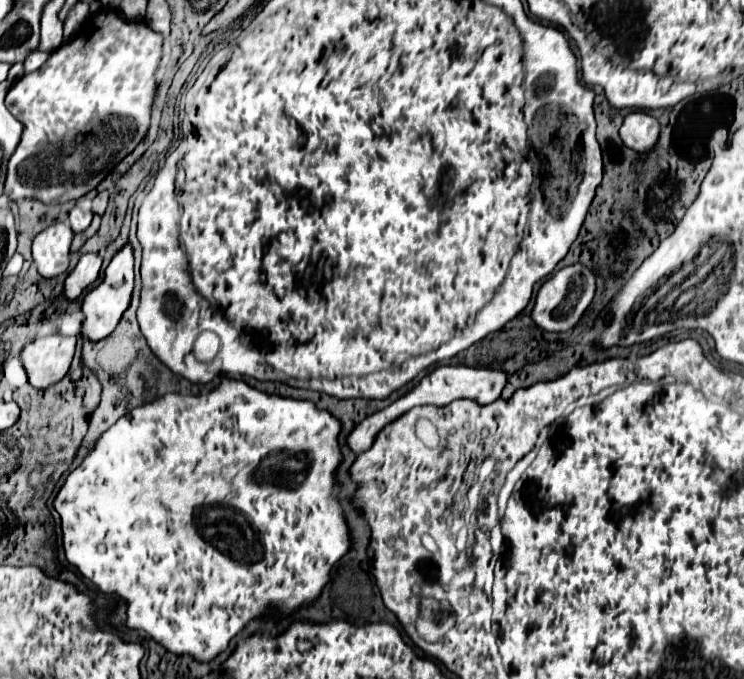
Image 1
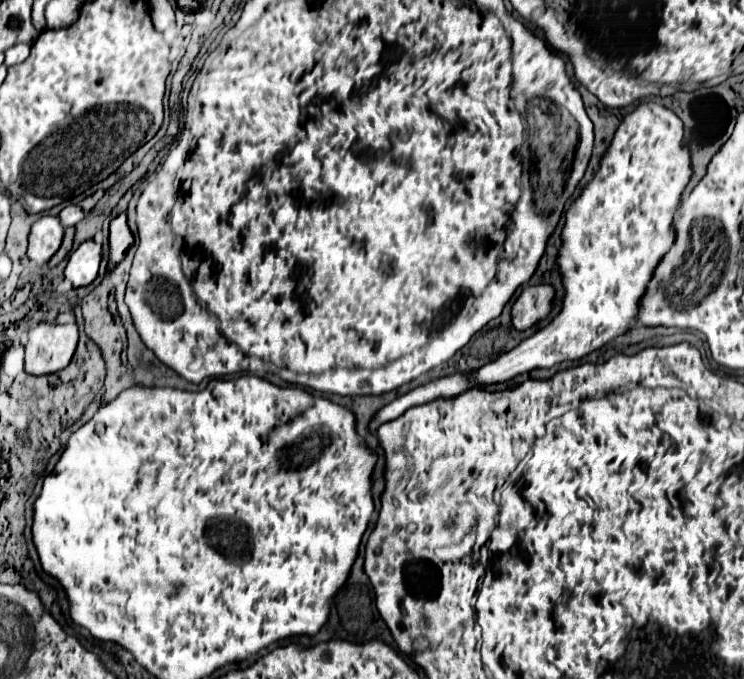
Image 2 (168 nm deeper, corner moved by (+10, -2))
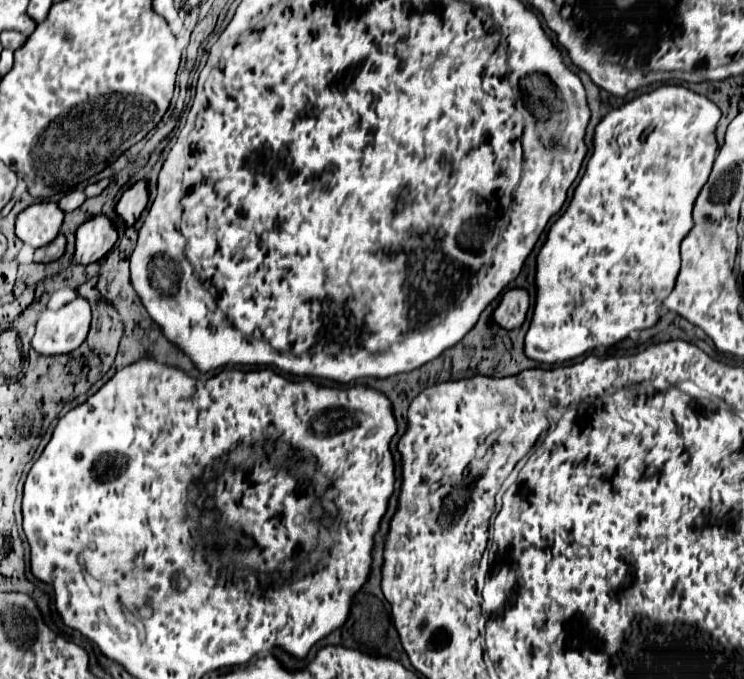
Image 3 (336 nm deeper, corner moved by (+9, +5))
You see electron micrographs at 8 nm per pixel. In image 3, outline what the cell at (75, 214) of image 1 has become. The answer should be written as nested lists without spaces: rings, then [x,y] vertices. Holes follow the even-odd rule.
[[[75,189],[75,191],[71,191],[71,193],[67,193],[67,195],[63,195],[63,197],[59,199],[59,207],[61,207],[65,213],[67,213],[67,211],[75,211],[77,207],[83,205],[85,199],[87,199],[87,197],[85,197],[83,189]]]

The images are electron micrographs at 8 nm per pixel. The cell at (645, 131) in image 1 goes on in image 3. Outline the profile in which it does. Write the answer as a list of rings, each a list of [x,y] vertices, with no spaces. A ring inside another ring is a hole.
[[[661,85],[649,93],[641,93],[637,97],[633,97],[631,101],[627,101],[625,105],[611,109],[595,127],[595,137],[593,137],[593,153],[589,157],[585,175],[581,177],[575,195],[567,207],[567,211],[551,225],[547,239],[543,243],[543,247],[537,253],[537,269],[535,269],[535,287],[537,287],[537,295],[535,295],[535,309],[533,309],[533,317],[531,317],[531,325],[529,331],[525,335],[525,355],[529,359],[541,361],[541,363],[563,363],[563,361],[571,361],[575,357],[581,357],[583,353],[595,349],[595,347],[611,347],[619,341],[623,341],[625,337],[629,337],[631,331],[643,331],[649,329],[653,325],[657,325],[657,321],[661,319],[659,307],[663,305],[663,299],[671,293],[671,289],[675,287],[675,279],[679,273],[679,245],[683,241],[683,237],[693,229],[693,203],[701,191],[701,187],[707,183],[707,177],[711,173],[713,161],[717,157],[717,139],[715,139],[715,127],[721,119],[721,111],[719,107],[707,99],[705,95],[699,95],[683,85]]]

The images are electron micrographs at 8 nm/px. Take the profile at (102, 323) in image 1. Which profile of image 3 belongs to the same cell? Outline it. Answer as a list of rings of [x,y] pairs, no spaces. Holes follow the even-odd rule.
[[[141,179],[123,193],[123,197],[117,203],[117,213],[123,217],[127,225],[133,225],[133,221],[137,221],[137,217],[145,209],[147,201],[149,201],[149,181]]]

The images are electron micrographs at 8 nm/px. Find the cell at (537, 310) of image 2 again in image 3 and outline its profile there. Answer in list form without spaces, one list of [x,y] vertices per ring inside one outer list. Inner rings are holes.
[[[507,289],[493,311],[493,321],[507,331],[517,329],[525,321],[527,309],[529,309],[529,293],[525,289]]]

